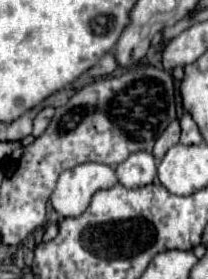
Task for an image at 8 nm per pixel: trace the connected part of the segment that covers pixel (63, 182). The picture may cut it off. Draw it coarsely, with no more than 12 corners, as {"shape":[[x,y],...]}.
{"shape":[[79,164],[59,176],[51,204],[59,216],[87,210],[117,176],[111,166]]}

